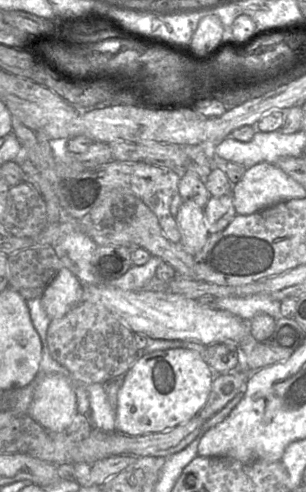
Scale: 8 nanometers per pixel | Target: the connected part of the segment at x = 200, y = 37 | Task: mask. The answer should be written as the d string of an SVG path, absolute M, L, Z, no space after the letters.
M206 16L199 22L188 48L195 56L203 57L229 39L232 39L231 27L225 28L215 16Z

